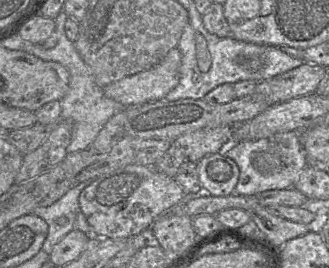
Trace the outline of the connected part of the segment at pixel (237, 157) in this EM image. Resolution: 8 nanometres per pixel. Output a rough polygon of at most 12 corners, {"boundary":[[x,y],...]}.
{"boundary":[[301,133],[228,145],[234,193],[294,187],[307,166]]}

